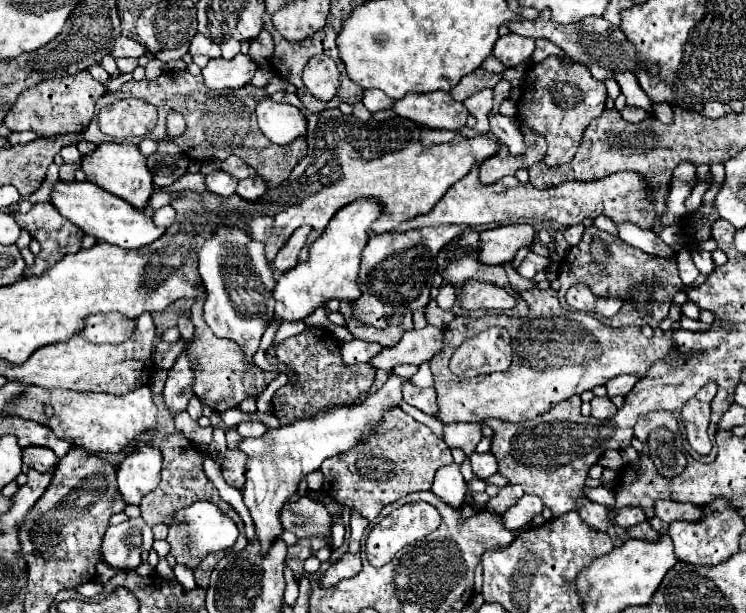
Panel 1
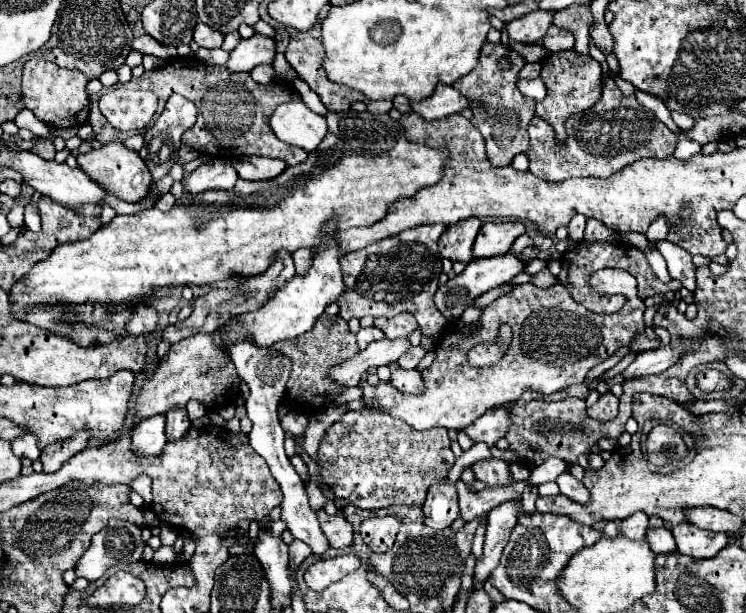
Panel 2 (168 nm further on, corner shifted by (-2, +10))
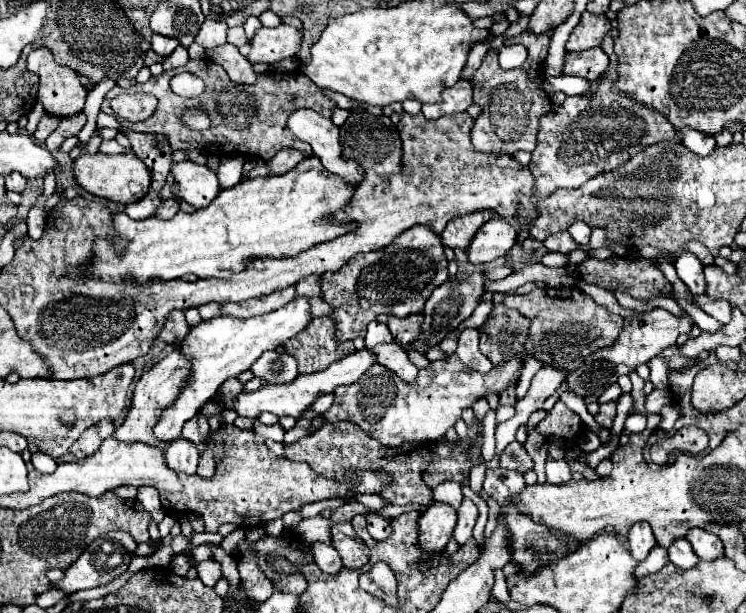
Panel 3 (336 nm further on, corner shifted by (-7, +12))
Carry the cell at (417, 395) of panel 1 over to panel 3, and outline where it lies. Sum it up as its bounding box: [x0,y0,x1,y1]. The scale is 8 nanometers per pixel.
[370,342,418,382]

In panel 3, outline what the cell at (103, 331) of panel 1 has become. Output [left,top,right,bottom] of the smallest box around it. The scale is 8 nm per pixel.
[160,312,190,344]

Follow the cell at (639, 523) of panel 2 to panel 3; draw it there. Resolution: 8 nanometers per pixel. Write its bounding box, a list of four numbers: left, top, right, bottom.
[628,524,656,562]

